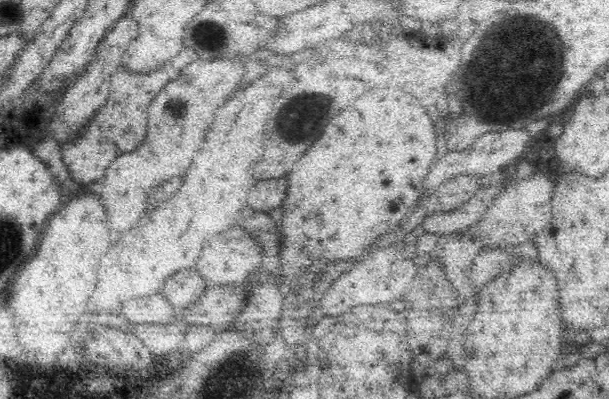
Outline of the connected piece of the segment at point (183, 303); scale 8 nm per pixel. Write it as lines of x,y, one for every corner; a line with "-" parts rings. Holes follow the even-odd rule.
182,271
178,275
178,279
172,281
172,285
168,285
168,301
178,307
184,309
188,305
192,305
194,301
198,301
208,289
208,282
204,277
198,275
198,271
-
172,289
172,291
170,291

